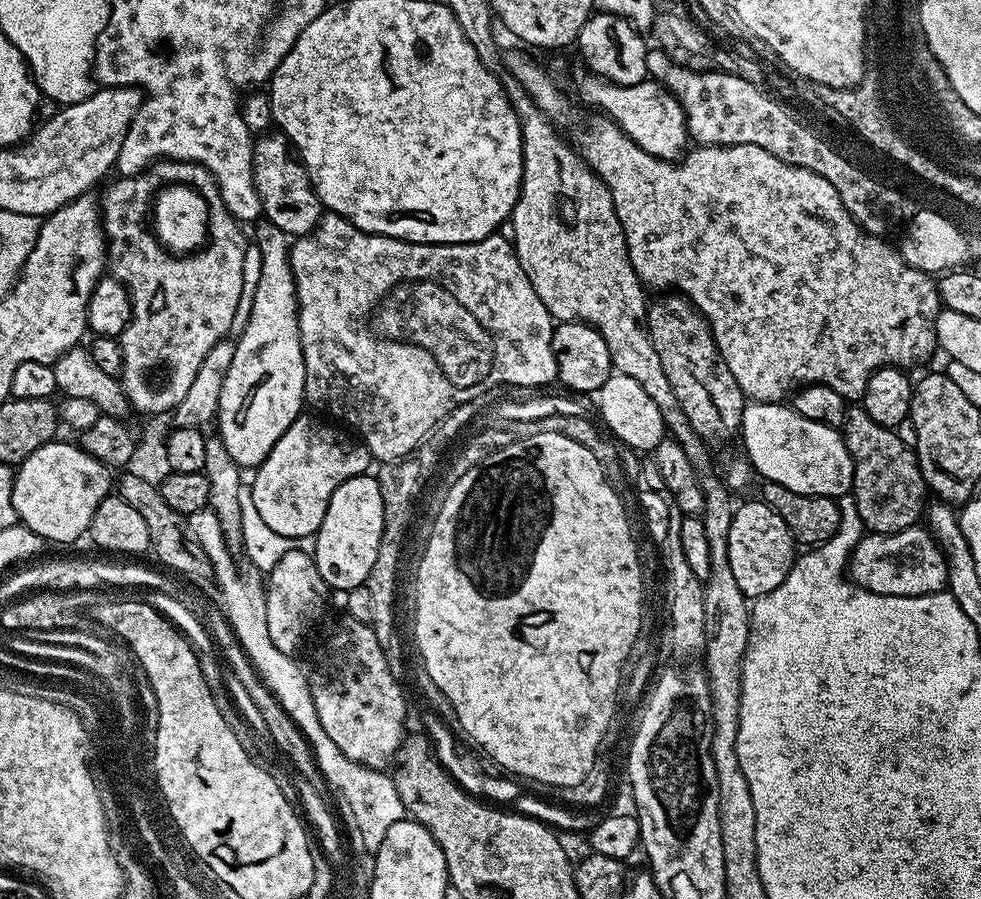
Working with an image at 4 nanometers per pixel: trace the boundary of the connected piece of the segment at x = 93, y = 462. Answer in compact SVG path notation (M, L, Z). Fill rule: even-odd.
M53 442L44 444L34 454L30 454L15 469L12 481L12 497L14 498L14 508L19 523L25 528L34 530L45 542L52 540L56 544L72 544L81 535L87 533L90 522L94 518L94 510L98 510L105 498L110 494L114 480L111 480L108 465L103 464L98 458L94 458L80 447L79 443L60 444Z

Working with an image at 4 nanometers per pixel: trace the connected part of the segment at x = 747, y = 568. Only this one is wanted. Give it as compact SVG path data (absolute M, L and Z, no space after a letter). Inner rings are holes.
M763 499L748 500L732 513L730 522L730 538L728 539L730 554L730 571L738 581L738 590L749 598L768 596L770 590L778 590L792 572L792 564L798 555L798 545L793 540L786 522L774 514L774 510Z

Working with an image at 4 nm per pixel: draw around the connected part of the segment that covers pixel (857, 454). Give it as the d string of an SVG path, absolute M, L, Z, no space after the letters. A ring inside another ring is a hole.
M863 406L849 407L842 435L852 459L850 500L856 503L855 519L864 523L869 533L901 532L913 527L926 508L926 485L915 451L905 446L896 431L878 426Z

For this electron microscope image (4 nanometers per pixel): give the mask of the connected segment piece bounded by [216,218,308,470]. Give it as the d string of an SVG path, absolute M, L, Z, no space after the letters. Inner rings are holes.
M261 219L255 225L255 247L262 254L262 278L258 282L258 290L254 302L247 309L248 325L244 333L235 341L233 361L222 384L221 398L218 402L216 420L220 428L218 434L230 450L230 458L239 464L241 469L255 470L269 459L274 446L288 434L288 428L294 421L301 419L300 407L305 407L304 380L307 378L300 345L300 323L296 313L296 284L292 280L292 267L288 261L290 237L267 219Z

